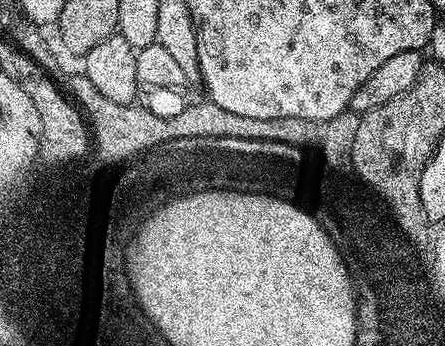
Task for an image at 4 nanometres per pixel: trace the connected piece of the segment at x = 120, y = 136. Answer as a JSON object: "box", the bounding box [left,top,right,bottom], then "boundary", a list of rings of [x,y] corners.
{"box":[71,73,181,164],"boundary":[[[76,73],[72,77],[71,91],[74,102],[81,108],[89,124],[90,134],[99,131],[99,147],[103,147],[103,159],[122,159],[126,164],[133,160],[134,155],[139,155],[150,147],[159,147],[162,143],[170,144],[173,141],[173,125],[179,123],[181,110],[166,119],[149,113],[142,105],[136,105],[133,109],[129,109],[129,105],[121,105],[121,109],[117,109],[117,101],[109,101],[109,97],[97,93],[93,81],[89,81],[89,77],[82,73]]]}

